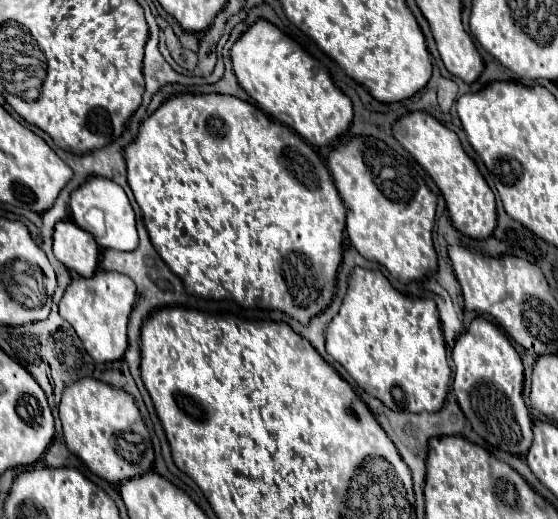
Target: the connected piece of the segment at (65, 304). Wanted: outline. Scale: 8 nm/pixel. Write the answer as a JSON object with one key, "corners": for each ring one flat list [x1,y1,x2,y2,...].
{"corners":[[97,270,93,278,77,276,71,280,59,302,59,314,73,326,87,354,95,362,115,362,123,358,129,346,127,324,135,304,135,296,137,296,137,288,129,276,119,272]]}

